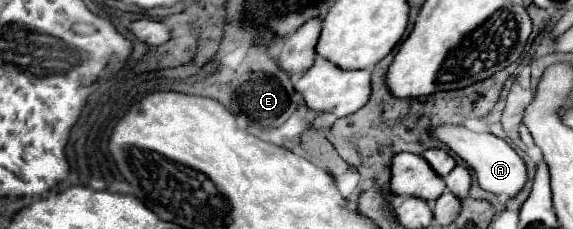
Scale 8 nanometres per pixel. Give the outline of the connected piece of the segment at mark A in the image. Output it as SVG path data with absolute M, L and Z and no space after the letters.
M439 126L433 130L433 134L445 142L453 152L457 152L467 164L469 168L475 170L477 174L477 182L483 190L501 196L501 198L515 198L527 184L527 166L521 160L521 156L501 138L493 136L493 134L479 134L479 132L471 132L465 126Z

